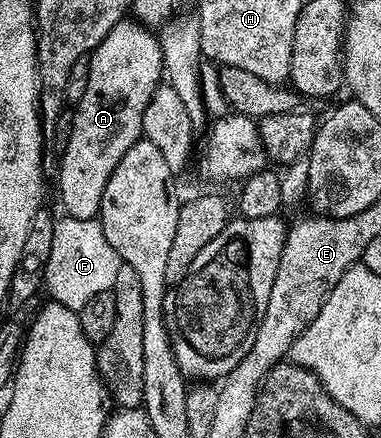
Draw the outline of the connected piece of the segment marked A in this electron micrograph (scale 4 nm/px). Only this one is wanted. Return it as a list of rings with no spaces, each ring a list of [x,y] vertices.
[[[135,19],[119,21],[90,56],[89,83],[86,84],[86,93],[74,106],[72,132],[67,134],[68,147],[60,161],[60,201],[64,204],[63,212],[74,219],[93,219],[99,214],[106,183],[114,167],[118,167],[118,159],[122,159],[122,155],[126,155],[126,151],[130,151],[130,147],[141,140],[144,112],[164,77],[164,56],[157,34]]]

